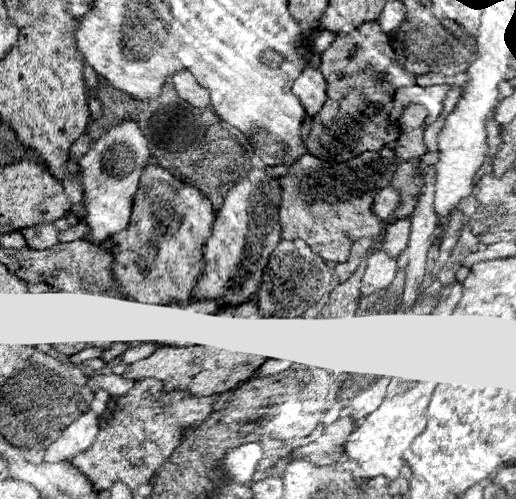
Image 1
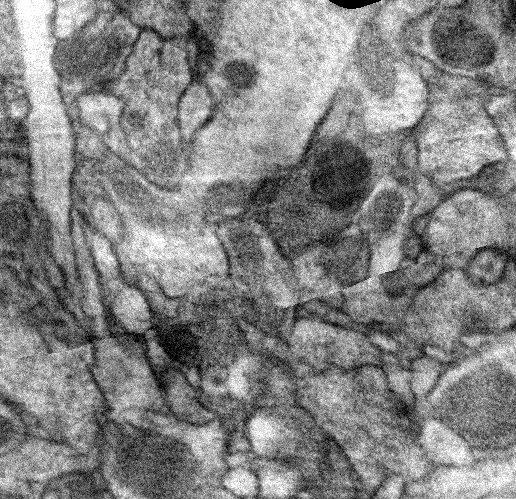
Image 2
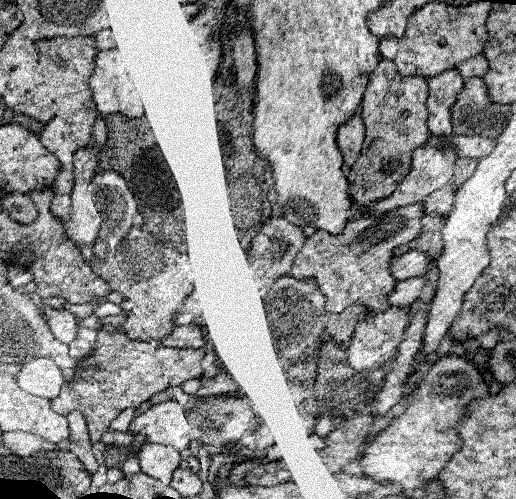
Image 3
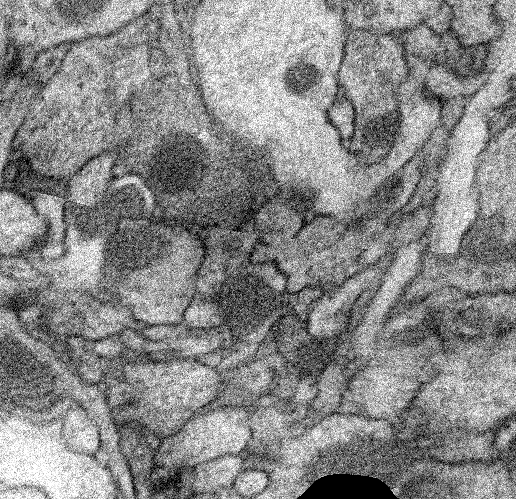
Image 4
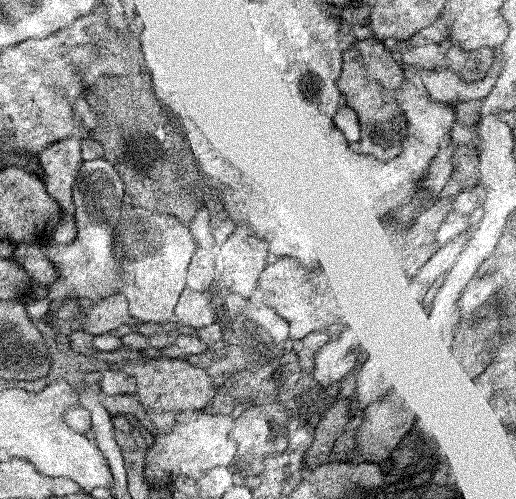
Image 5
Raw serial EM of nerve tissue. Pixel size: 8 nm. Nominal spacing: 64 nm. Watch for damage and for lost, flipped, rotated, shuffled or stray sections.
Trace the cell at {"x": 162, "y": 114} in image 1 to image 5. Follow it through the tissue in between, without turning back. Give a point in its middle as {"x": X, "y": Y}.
{"x": 160, "y": 162}

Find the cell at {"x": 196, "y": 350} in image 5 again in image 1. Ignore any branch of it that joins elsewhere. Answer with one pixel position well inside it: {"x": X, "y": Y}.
{"x": 214, "y": 366}

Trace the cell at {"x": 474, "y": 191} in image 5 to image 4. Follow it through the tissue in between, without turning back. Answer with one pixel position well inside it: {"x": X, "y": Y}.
{"x": 413, "y": 229}

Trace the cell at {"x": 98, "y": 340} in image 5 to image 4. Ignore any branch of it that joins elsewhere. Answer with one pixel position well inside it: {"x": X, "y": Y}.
{"x": 110, "y": 348}

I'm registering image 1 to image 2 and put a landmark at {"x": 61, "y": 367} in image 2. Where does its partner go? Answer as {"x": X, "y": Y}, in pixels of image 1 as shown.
{"x": 457, "y": 418}

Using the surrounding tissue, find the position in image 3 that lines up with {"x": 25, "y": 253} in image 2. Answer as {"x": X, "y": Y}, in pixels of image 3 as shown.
{"x": 484, "y": 319}

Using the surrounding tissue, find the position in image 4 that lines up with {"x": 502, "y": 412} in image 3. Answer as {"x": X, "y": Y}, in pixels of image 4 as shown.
{"x": 458, "y": 357}

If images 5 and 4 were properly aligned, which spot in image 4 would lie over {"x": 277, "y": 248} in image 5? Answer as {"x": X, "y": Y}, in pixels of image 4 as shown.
{"x": 317, "y": 208}

